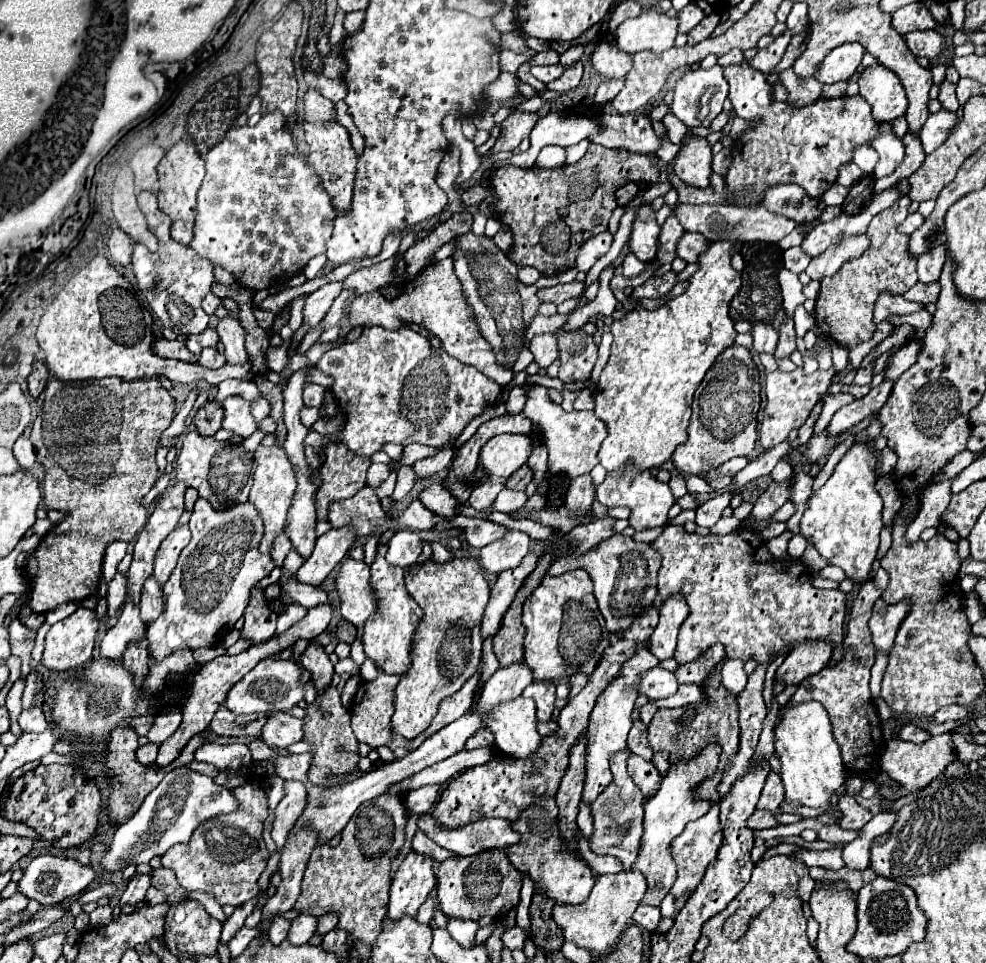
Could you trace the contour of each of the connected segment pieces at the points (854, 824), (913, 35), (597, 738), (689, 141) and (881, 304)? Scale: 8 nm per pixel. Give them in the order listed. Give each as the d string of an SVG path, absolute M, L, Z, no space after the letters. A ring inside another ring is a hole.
M842 796L838 800L838 810L842 812L838 826L846 830L860 830L872 818L872 814L866 808L862 808L852 796Z
M914 30L914 32L910 32L910 34L906 34L904 36L904 40L906 40L906 44L908 44L908 48L910 48L910 52L914 54L914 56L924 56L924 58L928 58L928 60L932 60L932 58L936 58L940 52L942 52L942 42L944 42L944 38L936 32L936 30Z
M638 648L638 652L634 652L632 660L626 660L626 664L622 666L622 672L618 678L612 680L610 686L606 686L606 690L598 696L596 706L590 714L590 724L586 730L588 736L588 756L586 756L586 782L584 782L584 794L582 800L592 804L596 800L596 796L610 784L612 780L612 772L608 766L608 758L626 748L626 736L632 728L632 708L634 708L634 684L638 684L640 674L658 666L658 658L648 650L648 648Z
M688 132L680 144L678 158L674 160L674 172L690 186L708 188L712 172L712 146L708 140Z
M882 292L874 306L874 322L878 324L882 320L888 320L888 316L892 316L892 314L912 314L918 310L922 310L920 304L908 302L902 296L892 296L888 292Z

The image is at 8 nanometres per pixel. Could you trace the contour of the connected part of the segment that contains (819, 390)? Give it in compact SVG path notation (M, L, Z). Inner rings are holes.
M834 366L826 372L816 370L814 374L808 374L808 376L802 372L802 368L796 368L794 372L780 372L780 370L768 372L766 374L766 396L768 396L768 400L766 400L764 418L762 418L762 424L760 424L760 430L758 430L760 446L764 450L770 450L776 444L780 444L782 440L786 440L792 430L800 428L806 422L806 418L810 416L812 408L818 404L820 396L832 384L834 376L836 376Z

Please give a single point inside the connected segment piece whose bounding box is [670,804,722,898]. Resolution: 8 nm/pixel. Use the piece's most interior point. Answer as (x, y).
(696, 847)

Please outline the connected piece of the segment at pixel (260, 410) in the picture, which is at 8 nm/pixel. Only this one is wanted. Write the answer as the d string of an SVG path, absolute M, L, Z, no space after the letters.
M260 398L260 400L252 402L252 416L254 416L254 420L256 420L258 424L260 424L264 418L270 416L270 404L268 404L266 398Z

